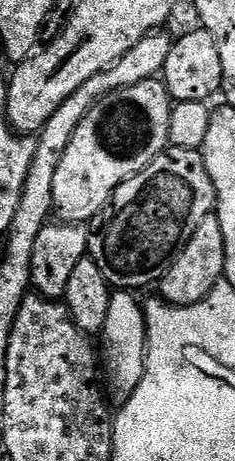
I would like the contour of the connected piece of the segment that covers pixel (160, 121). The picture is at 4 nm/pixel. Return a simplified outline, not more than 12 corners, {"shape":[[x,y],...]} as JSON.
{"shape":[[161,79],[100,98],[52,185],[86,224],[170,144]]}

